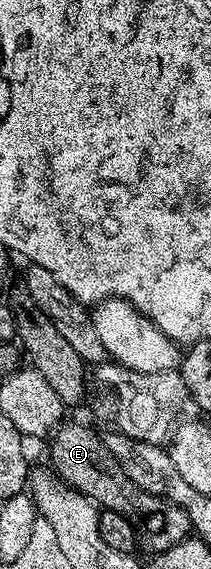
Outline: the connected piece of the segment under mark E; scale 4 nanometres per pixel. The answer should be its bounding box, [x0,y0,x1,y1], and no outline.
[49,422,190,553]

